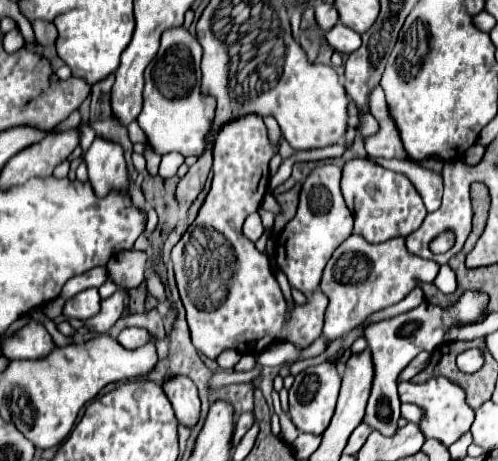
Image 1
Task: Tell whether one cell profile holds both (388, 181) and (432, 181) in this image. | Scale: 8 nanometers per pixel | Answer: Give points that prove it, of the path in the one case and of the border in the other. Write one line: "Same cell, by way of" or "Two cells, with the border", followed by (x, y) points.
Two cells, with the border (375, 161), (388, 170), (405, 174), (420, 193), (427, 213)

